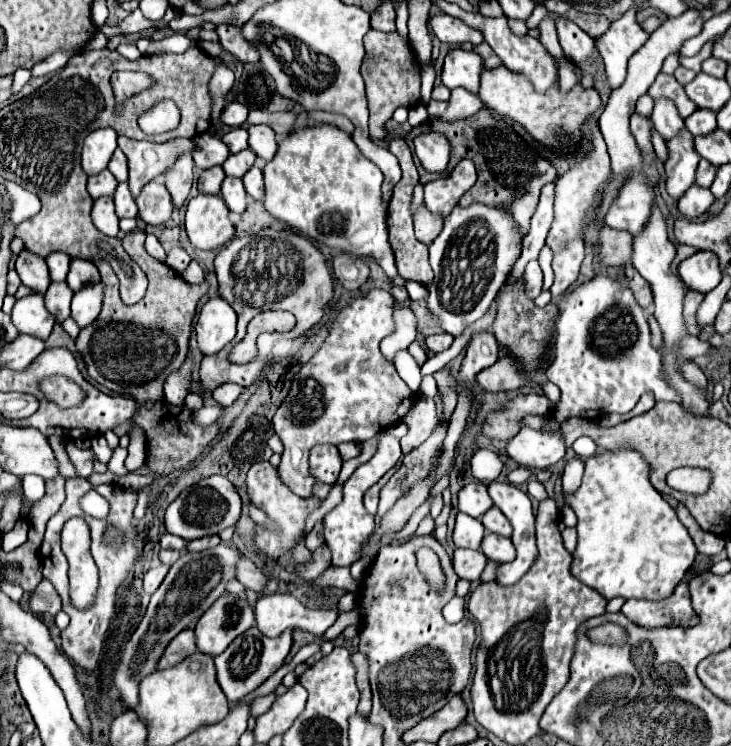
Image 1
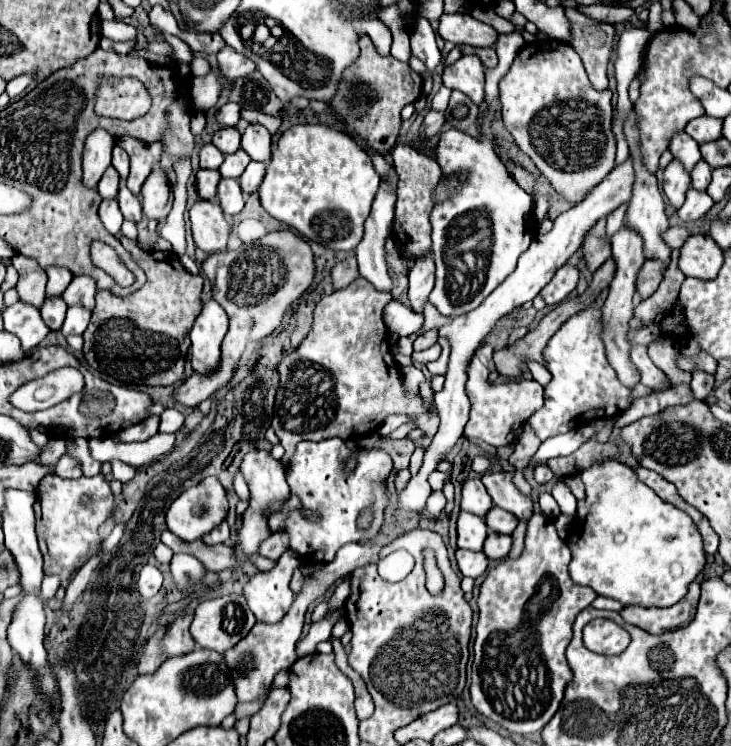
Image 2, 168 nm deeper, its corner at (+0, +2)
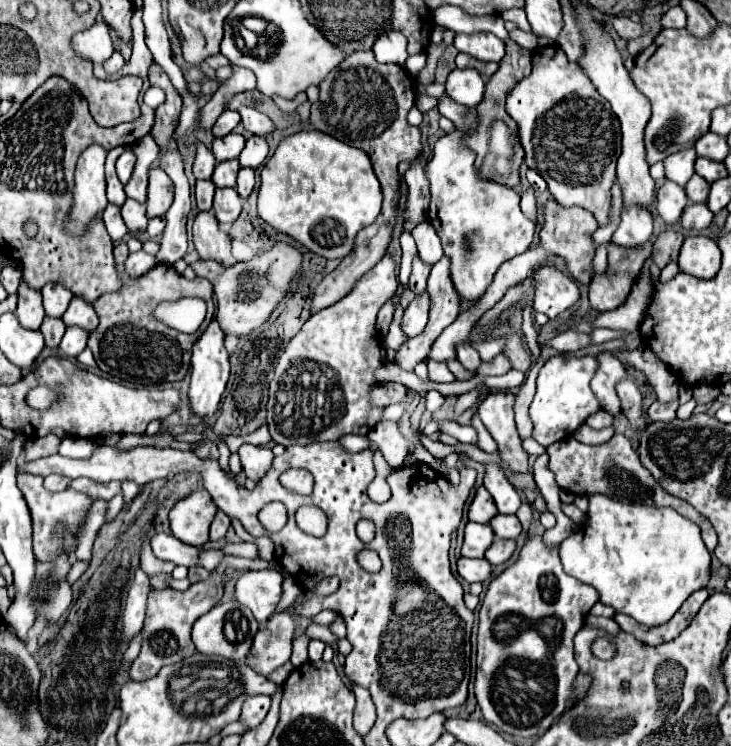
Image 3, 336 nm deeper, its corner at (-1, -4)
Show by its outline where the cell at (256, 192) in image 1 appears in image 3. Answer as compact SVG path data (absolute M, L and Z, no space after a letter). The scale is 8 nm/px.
M241 168L237 176L237 192L241 198L247 198L255 186L255 170L253 168Z

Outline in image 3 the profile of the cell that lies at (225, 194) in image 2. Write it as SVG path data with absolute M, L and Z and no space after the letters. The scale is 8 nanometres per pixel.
M217 188L215 190L213 212L221 224L235 222L237 216L241 214L241 206L243 206L243 200L235 188Z

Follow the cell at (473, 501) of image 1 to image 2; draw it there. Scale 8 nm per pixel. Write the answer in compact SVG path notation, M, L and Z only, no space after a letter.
M470 478L462 486L462 510L484 516L492 508L492 498L486 492L486 486L482 484L480 478Z

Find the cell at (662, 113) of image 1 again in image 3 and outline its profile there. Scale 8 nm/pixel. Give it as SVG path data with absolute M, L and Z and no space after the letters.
M693 148L671 154L665 160L665 178L671 182L677 182L679 186L685 186L687 180L695 174L695 170L693 170L695 160L697 160L697 154Z

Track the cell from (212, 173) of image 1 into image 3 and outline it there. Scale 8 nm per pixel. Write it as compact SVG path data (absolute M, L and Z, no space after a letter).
M197 180L195 198L197 198L197 208L201 212L211 210L211 206L213 206L213 192L215 192L215 186L211 184L211 180Z

